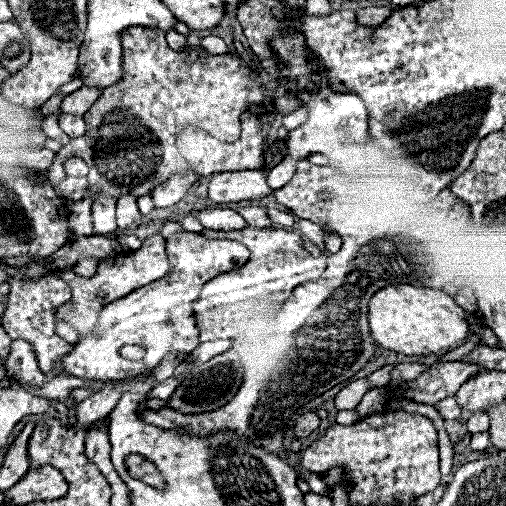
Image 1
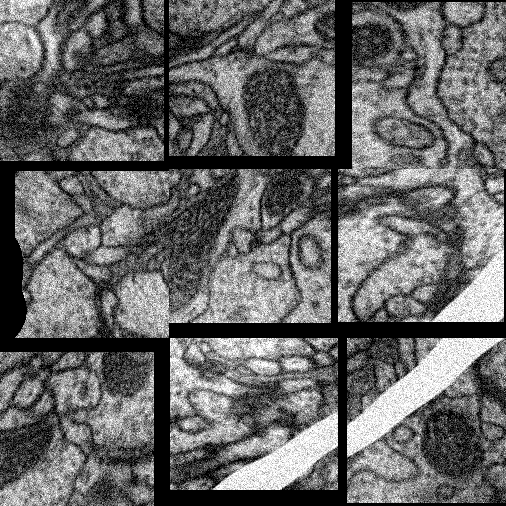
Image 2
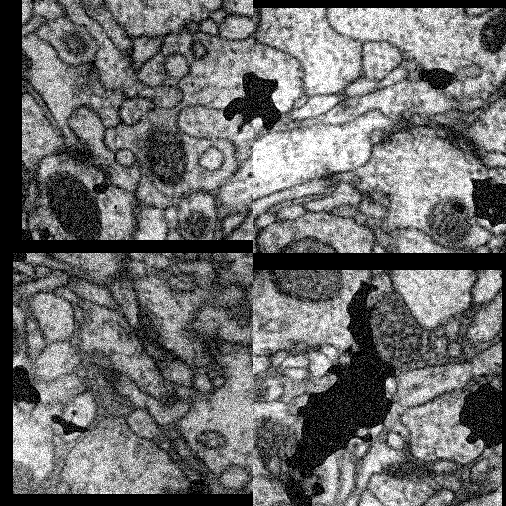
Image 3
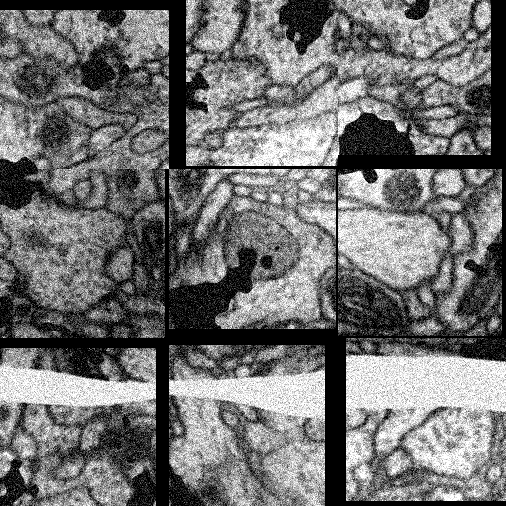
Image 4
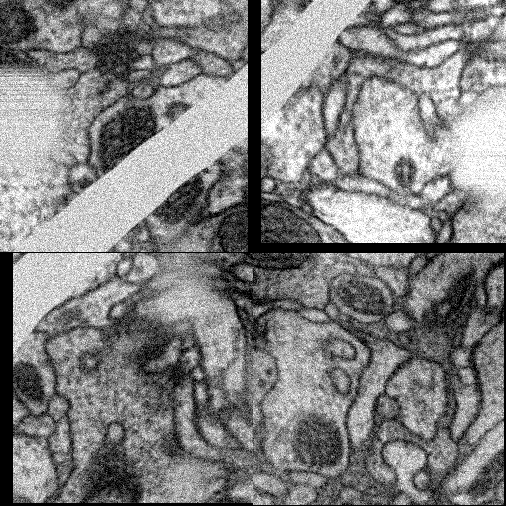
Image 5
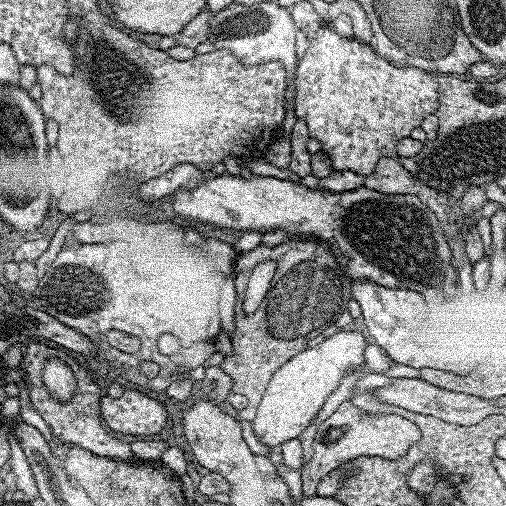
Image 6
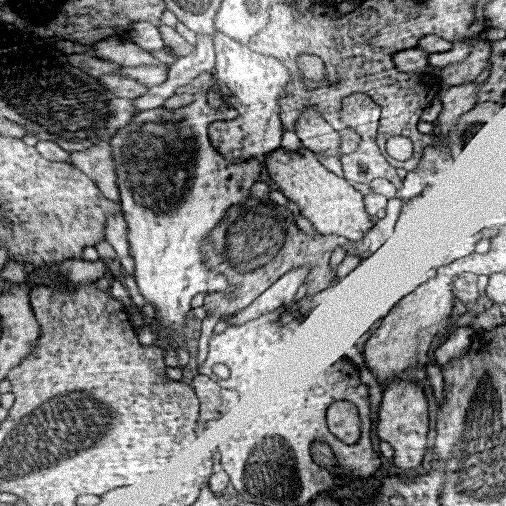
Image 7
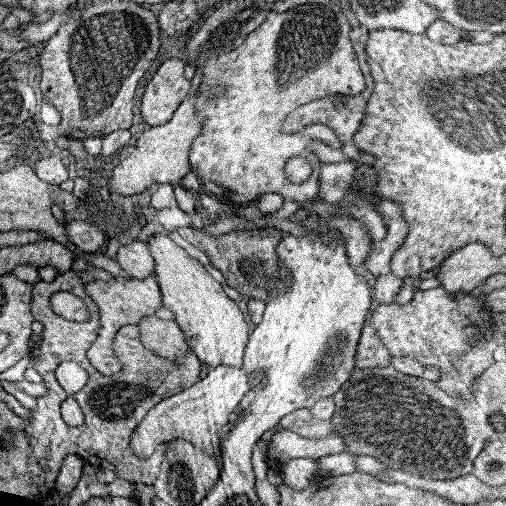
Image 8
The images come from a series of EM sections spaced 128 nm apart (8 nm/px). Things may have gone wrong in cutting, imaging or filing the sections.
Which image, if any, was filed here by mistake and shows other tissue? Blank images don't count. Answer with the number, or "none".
none

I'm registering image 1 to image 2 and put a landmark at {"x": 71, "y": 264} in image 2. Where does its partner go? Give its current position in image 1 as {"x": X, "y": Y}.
{"x": 505, "y": 352}

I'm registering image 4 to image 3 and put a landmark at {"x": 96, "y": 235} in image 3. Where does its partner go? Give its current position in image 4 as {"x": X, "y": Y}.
{"x": 61, "y": 262}

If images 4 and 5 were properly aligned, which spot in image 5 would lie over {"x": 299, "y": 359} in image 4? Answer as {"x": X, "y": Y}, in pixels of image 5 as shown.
{"x": 311, "y": 325}

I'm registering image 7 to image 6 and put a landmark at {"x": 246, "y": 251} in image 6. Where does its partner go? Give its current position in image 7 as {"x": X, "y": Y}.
{"x": 203, "y": 317}

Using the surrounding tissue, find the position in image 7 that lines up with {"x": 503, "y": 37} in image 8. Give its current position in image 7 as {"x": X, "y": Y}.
{"x": 52, "y": 505}

